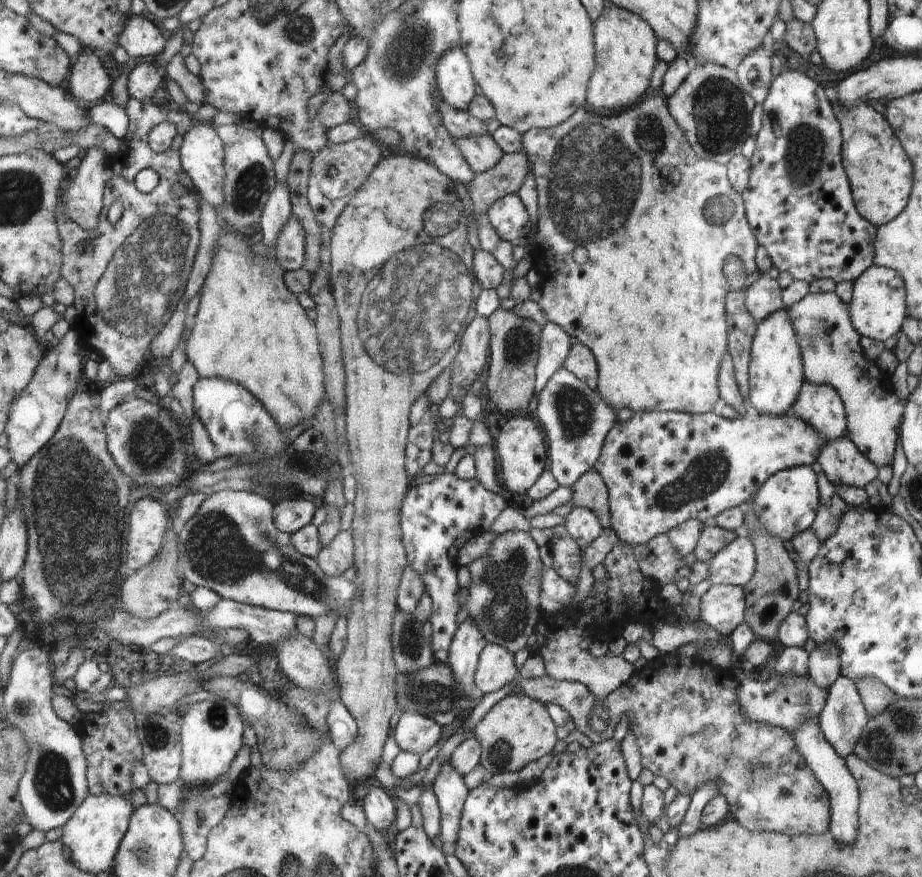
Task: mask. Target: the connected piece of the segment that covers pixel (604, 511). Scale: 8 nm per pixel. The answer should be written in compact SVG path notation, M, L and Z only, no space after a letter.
M587 470L572 486L572 506L590 508L596 512L602 528L610 527L609 491L600 473Z

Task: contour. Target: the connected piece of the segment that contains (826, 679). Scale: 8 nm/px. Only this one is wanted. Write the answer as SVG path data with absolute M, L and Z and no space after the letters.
M826 642L808 654L808 674L820 690L828 690L841 675L840 658L834 642Z

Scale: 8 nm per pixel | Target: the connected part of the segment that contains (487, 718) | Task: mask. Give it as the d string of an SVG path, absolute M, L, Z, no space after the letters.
M510 693L497 702L475 727L475 737L481 746L481 765L490 775L518 772L527 764L552 752L556 744L554 722L546 706L525 694Z

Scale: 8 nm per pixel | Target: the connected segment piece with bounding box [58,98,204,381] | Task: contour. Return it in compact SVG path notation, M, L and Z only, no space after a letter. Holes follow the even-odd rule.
M130 98L127 104L128 116L130 116L130 132L128 132L128 136L122 139L121 151L113 156L109 162L109 179L108 185L106 186L106 194L105 200L106 205L105 209L102 213L102 218L100 221L100 226L98 228L94 227L85 227L77 222L74 222L68 214L66 214L66 210L64 210L64 198L66 198L66 194L62 194L62 199L60 202L60 206L58 206L58 224L61 226L61 236L65 240L65 266L63 269L63 276L66 277L66 280L72 284L75 288L75 308L78 312L78 323L76 324L76 330L80 332L80 337L83 340L85 345L88 345L92 350L98 350L106 356L106 359L111 362L111 365L115 369L116 376L119 378L133 378L137 380L144 380L144 376L147 376L150 372L150 369L153 367L150 362L150 348L152 348L154 338L158 338L158 334L162 334L162 330L166 330L166 326L170 324L170 321L173 320L174 314L178 312L179 307L182 306L183 300L182 298L186 298L186 290L188 290L188 285L191 280L192 272L195 268L195 259L198 252L198 246L200 245L200 238L202 236L202 232L200 230L201 226L201 216L202 216L202 202L204 202L204 196L202 192L195 186L195 182L191 178L191 176L186 172L184 163L183 163L183 152L182 147L185 145L186 136L190 134L190 130L194 130L194 127L198 124L192 116L190 116L189 112L184 110L184 108L180 108L176 106L174 103L169 102L168 104L162 104L162 102L154 102L153 98L150 100L138 100ZM164 121L171 121L177 126L178 133L173 140L172 147L166 152L155 152L152 150L152 146L150 146L150 132L158 126L158 124L162 124ZM146 168L153 168L160 176L160 182L158 186L150 193L140 192L140 188L138 188L138 184L136 184L136 178L138 178L138 174L142 172L142 170L146 170ZM176 184L185 184L189 192L186 196L176 196L174 194L174 188L176 188ZM115 202L124 203L124 216L122 216L122 220L118 222L118 224L112 224L110 219L108 218L110 207ZM86 242L94 242L94 246L90 248L90 250L86 250L84 248L84 244Z

